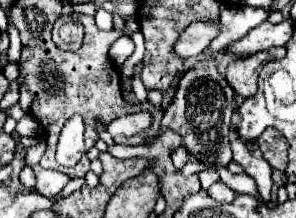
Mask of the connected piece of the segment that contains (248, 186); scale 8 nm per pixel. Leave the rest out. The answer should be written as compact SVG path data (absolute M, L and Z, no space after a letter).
M217 165L217 173L219 173L221 181L223 181L225 185L229 185L231 189L235 189L235 191L239 191L239 193L249 193L251 197L259 197L259 199L263 201L259 189L257 189L255 179L249 177L247 173L239 173L239 175L235 175L235 173L231 173L225 165L221 165L221 167Z

